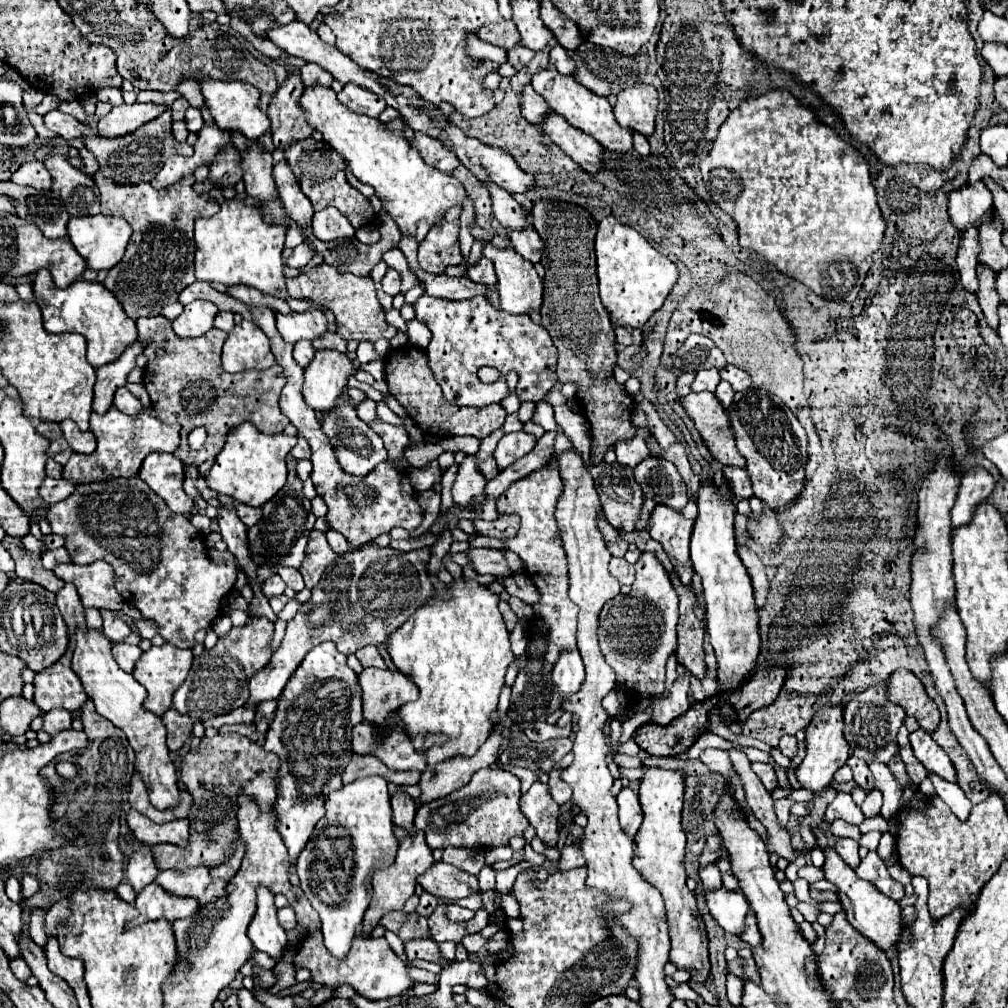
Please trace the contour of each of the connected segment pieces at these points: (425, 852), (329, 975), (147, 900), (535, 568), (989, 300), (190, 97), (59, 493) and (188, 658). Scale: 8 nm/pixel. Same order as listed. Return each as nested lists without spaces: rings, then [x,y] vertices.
[[[417,829],[415,831],[407,831],[405,837],[399,841],[399,853],[397,853],[395,863],[389,869],[377,871],[373,875],[373,881],[371,881],[371,885],[373,885],[373,897],[371,897],[371,903],[369,903],[367,913],[363,917],[363,935],[371,935],[373,927],[379,925],[379,919],[385,913],[403,909],[403,903],[415,893],[417,873],[425,873],[433,863],[435,863],[433,861],[433,851],[425,843],[425,835],[421,835],[421,831],[417,831]]]
[[[321,931],[307,933],[303,943],[299,943],[297,949],[295,949],[293,965],[297,969],[301,969],[301,967],[309,969],[315,983],[321,983],[321,985],[327,985],[327,987],[353,985],[359,995],[363,995],[371,1001],[397,997],[399,993],[403,993],[405,989],[411,987],[411,979],[407,975],[407,965],[393,953],[393,949],[385,941],[385,937],[375,939],[375,937],[355,935],[353,943],[351,943],[351,949],[349,949],[349,955],[345,959],[333,959],[329,955],[327,947],[323,945]]]
[[[153,881],[137,895],[135,907],[139,909],[139,917],[127,925],[129,929],[143,925],[147,921],[161,919],[161,917],[165,917],[167,921],[189,917],[197,911],[199,903],[197,903],[197,899],[169,895],[167,891],[161,891],[161,887],[157,887],[157,883]]]
[[[545,465],[539,471],[529,473],[527,477],[511,483],[511,487],[499,495],[497,499],[497,511],[499,513],[517,513],[521,517],[521,529],[517,537],[507,539],[507,547],[517,553],[527,567],[529,577],[537,585],[541,599],[533,605],[533,611],[537,617],[541,617],[543,625],[547,625],[549,631],[549,643],[545,653],[545,665],[551,667],[561,649],[573,649],[575,647],[575,627],[577,627],[577,605],[569,599],[569,577],[567,577],[567,557],[563,551],[563,543],[557,529],[555,519],[555,503],[563,491],[561,475],[557,465]]]
[[[983,263],[977,265],[977,277],[979,277],[979,291],[977,291],[977,299],[979,305],[987,317],[987,323],[991,329],[999,327],[999,315],[997,315],[997,307],[999,307],[999,295],[995,289],[995,271],[991,267],[985,267]]]
[[[183,79],[183,81],[175,87],[175,91],[181,93],[181,97],[187,99],[193,107],[199,107],[199,109],[201,109],[201,105],[205,103],[205,99],[203,99],[203,95],[201,95],[201,89],[199,89],[199,85],[197,85],[195,81]]]
[[[47,477],[45,483],[39,489],[39,495],[43,497],[45,503],[53,505],[53,503],[59,503],[61,499],[67,499],[73,491],[75,491],[73,483],[67,483],[65,479],[51,479],[51,477]]]
[[[163,643],[161,647],[151,647],[149,651],[145,651],[139,657],[137,667],[133,671],[133,677],[147,689],[145,709],[149,709],[155,715],[163,715],[167,709],[171,709],[171,705],[173,705],[173,701],[171,701],[173,699],[173,693],[185,681],[189,669],[191,669],[191,661],[193,661],[191,649],[171,647],[169,643]]]

